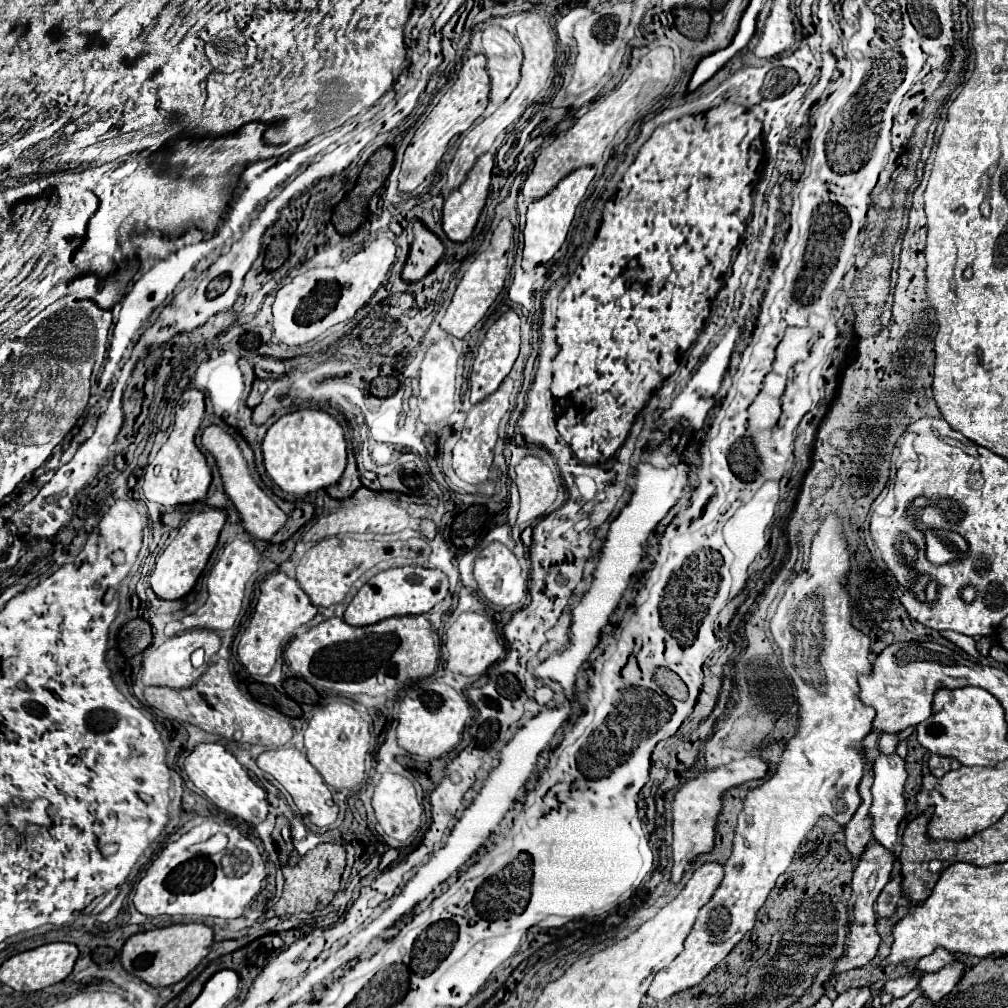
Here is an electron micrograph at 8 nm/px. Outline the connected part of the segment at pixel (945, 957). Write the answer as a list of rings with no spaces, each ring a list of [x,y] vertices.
[[[939,948],[937,952],[933,952],[929,956],[923,956],[917,962],[917,970],[923,970],[923,972],[939,972],[939,968],[943,968],[947,964],[953,964],[953,962],[957,962],[957,958],[951,952]]]

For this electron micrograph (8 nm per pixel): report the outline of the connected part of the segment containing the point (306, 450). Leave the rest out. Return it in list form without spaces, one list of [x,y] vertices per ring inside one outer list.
[[[299,410],[281,416],[263,438],[263,462],[271,480],[289,494],[311,494],[339,482],[347,462],[341,424],[321,410]]]

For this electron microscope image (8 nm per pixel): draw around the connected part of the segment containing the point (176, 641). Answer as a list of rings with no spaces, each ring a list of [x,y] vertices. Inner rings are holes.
[[[187,630],[187,632],[181,632],[169,640],[165,640],[159,648],[153,648],[149,652],[145,652],[143,656],[143,664],[141,664],[141,680],[145,686],[167,686],[167,688],[189,688],[203,672],[205,672],[205,666],[203,668],[193,668],[191,666],[191,652],[195,648],[203,648],[205,650],[205,656],[207,660],[219,650],[221,646],[221,640],[215,632],[211,630]]]

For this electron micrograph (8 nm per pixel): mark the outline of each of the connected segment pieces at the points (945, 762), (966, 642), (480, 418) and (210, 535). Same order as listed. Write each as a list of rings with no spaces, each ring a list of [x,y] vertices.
[[[931,754],[931,758],[929,758],[929,770],[937,778],[945,776],[947,770],[957,770],[957,768],[959,768],[959,762],[955,758],[949,758],[949,756],[943,758],[943,756],[935,756],[935,754]]]
[[[942,631],[940,633],[943,637],[958,645],[958,647],[964,650],[971,657],[978,659],[983,658],[983,656],[976,649],[976,642],[972,637],[953,631]]]
[[[505,380],[489,398],[485,398],[483,402],[475,404],[469,410],[467,420],[465,420],[465,428],[461,432],[461,438],[453,448],[453,470],[461,480],[465,480],[469,484],[479,484],[479,482],[487,480],[489,468],[491,468],[491,462],[493,462],[495,442],[497,442],[497,426],[499,426],[499,420],[503,418],[503,414],[509,408],[511,390],[513,390],[511,380]]]
[[[205,510],[195,516],[191,516],[177,532],[177,538],[163,550],[163,554],[157,558],[157,564],[149,576],[151,590],[155,592],[157,598],[163,600],[177,600],[185,596],[193,584],[197,582],[199,574],[203,572],[213,548],[217,546],[219,532],[225,524],[225,514],[219,510]]]

